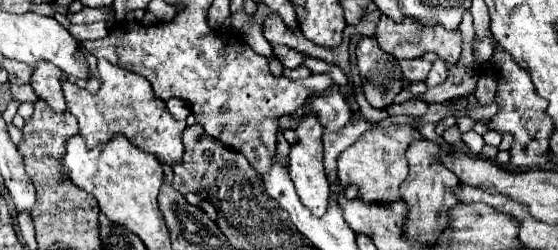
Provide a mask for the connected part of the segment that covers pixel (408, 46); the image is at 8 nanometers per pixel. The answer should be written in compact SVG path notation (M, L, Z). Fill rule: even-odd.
M380 16L380 22L376 26L376 40L386 52L394 54L398 60L420 58L424 52L436 52L446 64L454 64L460 58L460 50L462 50L460 32L448 32L442 26L422 26L412 18L404 18L402 22L392 22L392 18Z

